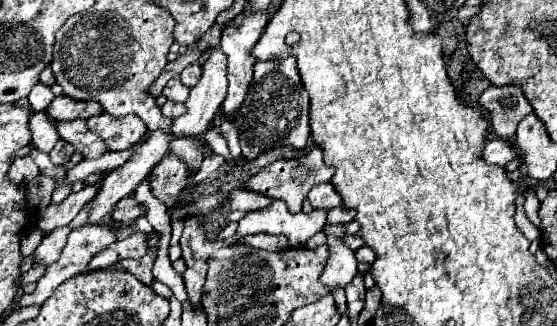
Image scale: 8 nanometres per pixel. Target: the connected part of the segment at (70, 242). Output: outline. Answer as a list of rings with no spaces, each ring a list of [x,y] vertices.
[[[85,225],[85,227],[77,227],[77,229],[73,229],[73,231],[67,235],[67,243],[65,243],[65,247],[63,247],[63,251],[61,251],[61,257],[59,257],[55,263],[51,263],[51,265],[47,267],[45,275],[37,281],[37,291],[33,291],[31,295],[27,295],[27,293],[21,295],[17,307],[41,305],[45,299],[51,297],[51,293],[53,293],[53,291],[55,291],[65,279],[83,273],[85,267],[87,267],[87,261],[91,259],[91,255],[103,251],[103,249],[109,247],[113,241],[115,241],[113,229],[111,229],[111,227],[105,227],[105,225]]]

